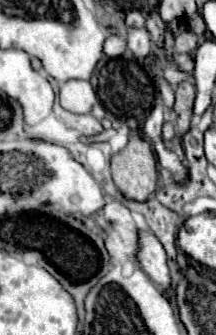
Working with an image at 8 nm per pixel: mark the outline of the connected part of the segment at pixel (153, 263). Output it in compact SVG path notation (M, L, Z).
M139 231L139 249L137 249L137 261L145 269L145 273L161 287L171 287L171 277L167 269L167 257L165 249L159 243L159 239L151 231Z

